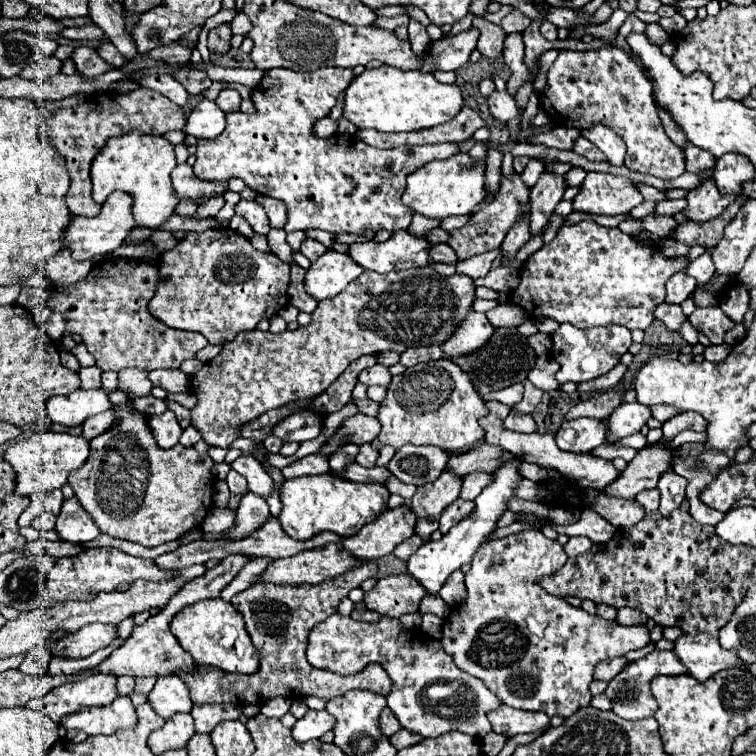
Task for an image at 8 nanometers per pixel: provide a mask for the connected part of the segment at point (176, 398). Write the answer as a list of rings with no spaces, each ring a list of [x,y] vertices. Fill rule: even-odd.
[[[192,392],[168,394],[168,396],[166,396],[166,400],[170,400],[170,402],[178,402],[178,404],[182,404],[184,408],[194,408],[194,404],[196,404],[196,396],[194,396]]]

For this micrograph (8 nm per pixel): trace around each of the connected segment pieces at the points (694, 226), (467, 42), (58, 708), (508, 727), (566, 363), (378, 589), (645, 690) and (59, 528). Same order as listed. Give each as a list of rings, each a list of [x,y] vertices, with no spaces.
[[[732,202],[720,216],[716,216],[714,220],[708,220],[708,222],[686,222],[686,224],[680,224],[672,238],[678,240],[678,242],[686,242],[690,246],[694,244],[700,244],[704,248],[712,248],[716,246],[720,240],[722,240],[722,234],[724,234],[724,228],[726,224],[736,216],[736,212],[744,206],[744,202]]]
[[[470,28],[456,36],[446,36],[444,40],[432,42],[432,50],[426,56],[422,72],[434,70],[458,70],[470,58],[470,52],[476,48],[480,30]]]
[[[96,674],[82,678],[78,682],[70,682],[64,686],[54,688],[42,698],[30,700],[30,708],[44,712],[50,720],[58,722],[74,714],[82,708],[92,708],[92,706],[108,706],[116,700],[116,678],[106,676],[106,674]]]
[[[498,706],[494,712],[488,712],[488,720],[492,724],[492,732],[502,734],[506,738],[536,732],[540,728],[546,728],[550,722],[550,718],[544,712],[516,710],[510,706]]]
[[[560,324],[560,328],[552,334],[552,356],[562,366],[556,374],[556,380],[562,382],[588,382],[594,380],[606,372],[610,372],[622,358],[624,352],[628,352],[632,338],[630,330],[622,326],[598,326],[598,328],[574,328],[572,324]]]
[[[408,574],[386,576],[376,582],[376,586],[366,592],[364,604],[368,610],[378,612],[388,618],[400,618],[404,614],[418,612],[420,600],[426,596],[426,590],[418,586]]]
[[[656,650],[636,662],[630,662],[616,678],[612,678],[606,696],[612,700],[612,710],[614,714],[618,714],[620,718],[626,720],[638,720],[638,718],[648,718],[656,712],[656,700],[654,694],[650,690],[650,682],[654,676],[678,676],[678,674],[688,674],[686,666],[682,666],[682,662],[678,660],[678,656],[674,656],[672,652],[666,650]]]
[[[70,498],[64,500],[64,506],[58,514],[58,522],[56,522],[56,532],[60,536],[60,540],[66,542],[90,542],[94,538],[100,536],[98,526],[94,524],[94,520],[90,520],[88,512],[78,504],[78,498]]]

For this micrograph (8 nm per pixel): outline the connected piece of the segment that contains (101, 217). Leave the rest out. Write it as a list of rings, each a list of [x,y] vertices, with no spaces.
[[[112,192],[108,200],[102,204],[102,212],[98,216],[94,218],[72,216],[70,228],[66,230],[66,238],[64,238],[64,248],[70,248],[74,260],[90,260],[114,252],[118,246],[124,244],[130,230],[136,228],[132,216],[132,204],[134,200],[130,200],[128,192]]]

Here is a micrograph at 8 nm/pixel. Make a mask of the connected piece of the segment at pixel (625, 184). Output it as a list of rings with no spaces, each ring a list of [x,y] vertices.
[[[588,172],[574,198],[574,210],[604,216],[628,214],[638,204],[642,204],[642,194],[632,178],[602,172]]]

